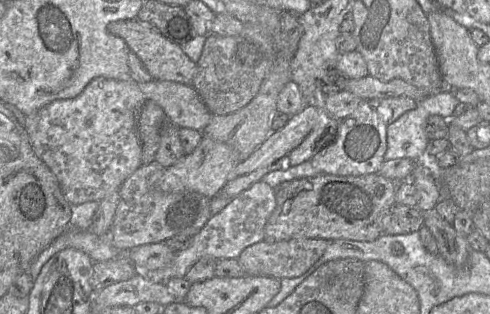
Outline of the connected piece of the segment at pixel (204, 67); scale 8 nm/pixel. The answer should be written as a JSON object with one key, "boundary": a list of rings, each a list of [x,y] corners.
{"boundary":[[[245,23],[237,36],[209,33],[196,63],[192,86],[212,115],[223,116],[236,112],[256,96],[277,53],[273,38],[259,23]]]}

